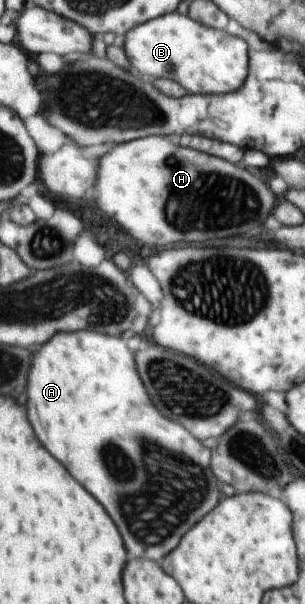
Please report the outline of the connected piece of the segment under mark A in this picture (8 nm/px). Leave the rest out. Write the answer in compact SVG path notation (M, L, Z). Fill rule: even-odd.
M87 330L55 334L37 350L37 354L33 354L27 376L29 406L25 406L25 410L29 410L29 422L33 422L37 438L41 438L41 444L49 454L61 458L67 472L105 508L123 538L129 559L145 558L159 562L178 546L179 536L217 504L217 480L207 466L209 449L187 434L185 428L163 418L155 410L137 376L133 354L129 356L127 346L119 342L119 338ZM133 512L139 512L139 516L133 518Z

